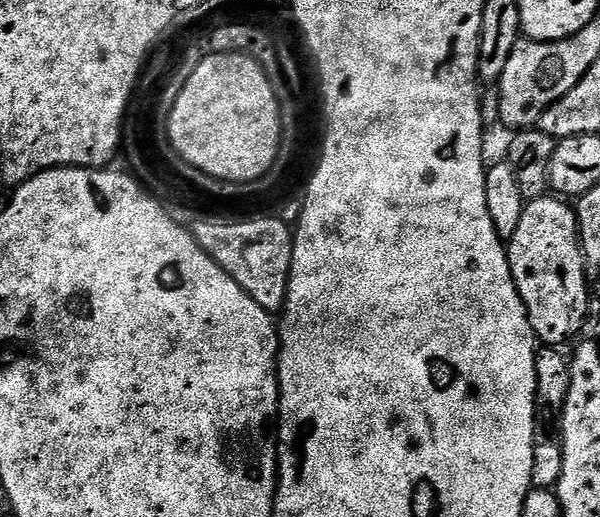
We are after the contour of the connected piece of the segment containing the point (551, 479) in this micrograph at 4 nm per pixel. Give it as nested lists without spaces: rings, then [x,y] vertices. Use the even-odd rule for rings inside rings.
[[[542,348],[536,356],[536,425],[534,427],[534,451],[532,452],[532,483],[539,490],[557,487],[560,472],[564,468],[562,451],[562,406],[566,403],[570,387],[570,363],[567,355],[558,348]]]

